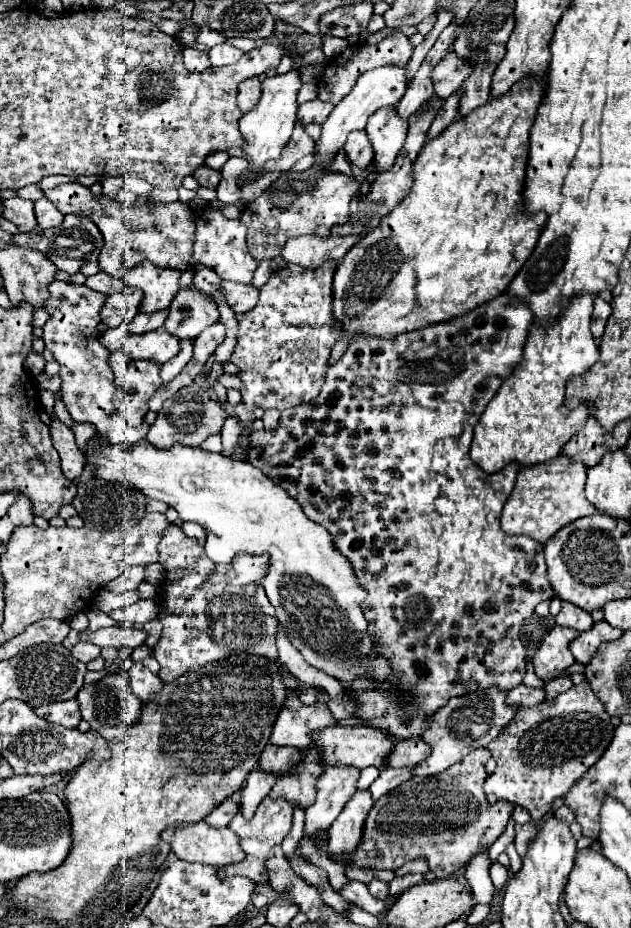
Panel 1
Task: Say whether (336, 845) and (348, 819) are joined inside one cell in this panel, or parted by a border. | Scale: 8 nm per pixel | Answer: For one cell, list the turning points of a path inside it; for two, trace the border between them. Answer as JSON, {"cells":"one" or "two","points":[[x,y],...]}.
{"cells":"one","points":[[344,833]]}

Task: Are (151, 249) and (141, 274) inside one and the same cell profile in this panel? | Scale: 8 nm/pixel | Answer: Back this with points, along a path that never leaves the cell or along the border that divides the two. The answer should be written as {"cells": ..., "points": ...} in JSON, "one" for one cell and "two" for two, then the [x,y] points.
{"cells":"two","points":[[123,279],[130,269],[133,269],[139,262],[145,260],[153,261],[156,265],[162,267],[181,269],[183,272]]}

